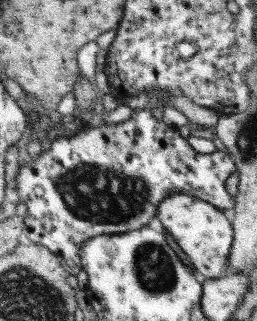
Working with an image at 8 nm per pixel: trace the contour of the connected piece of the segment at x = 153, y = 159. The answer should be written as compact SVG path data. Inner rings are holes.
M139 110L137 112L132 112L131 118L124 123L115 125L113 127L100 126L97 128L77 128L77 132L72 137L61 136L53 140L51 148L44 151L37 156L37 158L31 158L31 160L21 165L20 175L17 176L17 188L20 189L20 198L22 202L27 206L28 212L24 217L25 221L25 240L33 243L37 243L49 248L49 250L60 256L61 262L64 267L68 269L73 275L79 274L81 270L84 270L83 263L81 262L81 246L87 240L95 238L95 236L124 233L134 230L139 230L145 225L152 225L156 223L160 205L164 203L166 199L177 194L185 194L193 196L203 200L204 202L213 204L216 208L224 209L226 213L232 213L234 209L234 199L229 198L227 190L225 190L225 184L227 180L231 178L231 174L236 170L236 164L230 153L225 150L217 150L211 154L203 154L193 148L188 142L189 138L186 135L181 134L179 130L167 126L165 121L159 122L155 115L151 114L150 110Z

